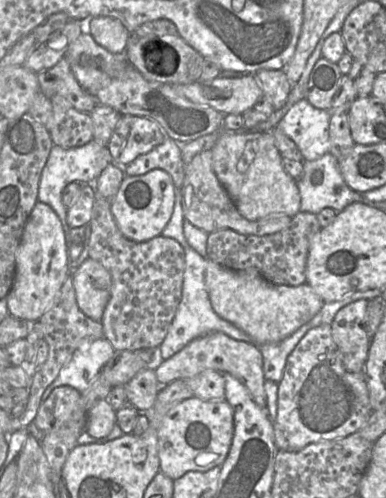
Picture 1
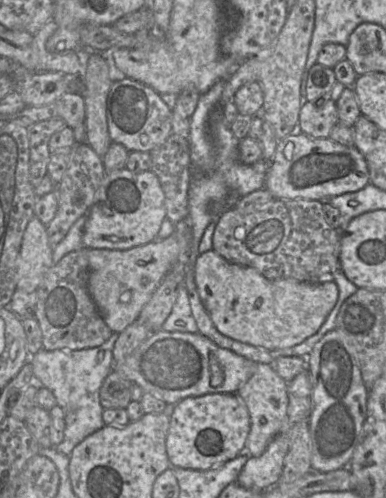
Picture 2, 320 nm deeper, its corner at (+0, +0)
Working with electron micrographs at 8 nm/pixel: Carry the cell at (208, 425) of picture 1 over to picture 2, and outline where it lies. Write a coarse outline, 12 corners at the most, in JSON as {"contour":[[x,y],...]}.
{"contour":[[236,393],[174,405],[171,467],[208,470],[246,451]]}

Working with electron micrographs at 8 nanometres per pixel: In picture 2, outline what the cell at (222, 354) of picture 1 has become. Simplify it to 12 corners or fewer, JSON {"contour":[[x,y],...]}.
{"contour":[[257,363],[237,395],[251,421],[245,453],[289,430],[288,383]]}

